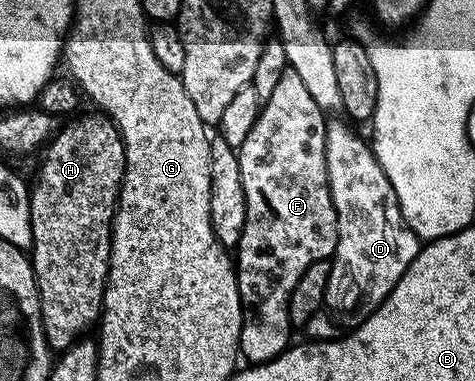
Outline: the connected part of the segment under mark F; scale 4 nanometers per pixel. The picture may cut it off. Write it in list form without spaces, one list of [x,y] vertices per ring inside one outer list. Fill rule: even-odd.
[[[292,69],[283,71],[279,81],[276,82],[275,89],[272,90],[271,97],[261,104],[261,112],[251,125],[251,133],[247,133],[247,141],[237,148],[239,157],[239,173],[243,173],[243,193],[245,194],[245,204],[247,205],[247,221],[243,229],[243,237],[235,248],[235,266],[237,268],[237,284],[241,294],[241,336],[239,337],[239,351],[242,356],[249,358],[250,364],[266,363],[275,356],[282,355],[285,348],[290,346],[289,331],[291,324],[289,322],[289,298],[291,289],[295,289],[299,277],[307,273],[307,269],[315,261],[320,259],[329,259],[333,250],[337,247],[337,214],[335,205],[331,201],[331,189],[329,188],[329,174],[327,173],[327,153],[325,152],[325,128],[327,118],[321,112],[321,107],[317,104],[317,99],[313,96],[313,91],[308,87],[306,76],[295,73]]]

